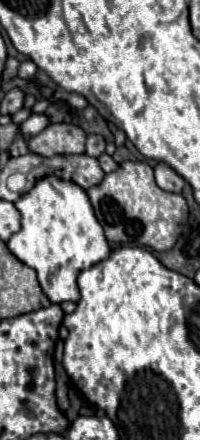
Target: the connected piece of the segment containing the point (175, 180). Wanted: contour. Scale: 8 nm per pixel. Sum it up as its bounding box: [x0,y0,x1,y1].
[154,163,184,193]

